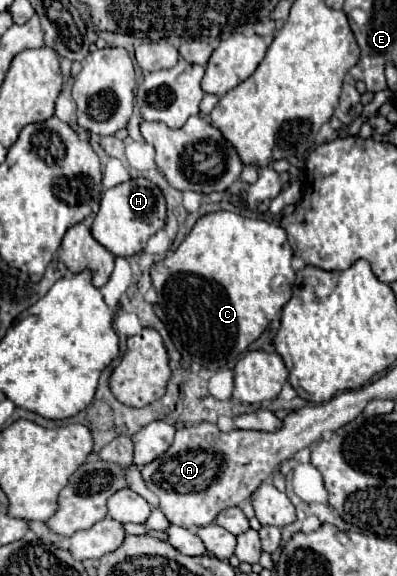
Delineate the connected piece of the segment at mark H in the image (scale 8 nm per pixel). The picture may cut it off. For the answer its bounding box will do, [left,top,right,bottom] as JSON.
[91,178,167,256]

